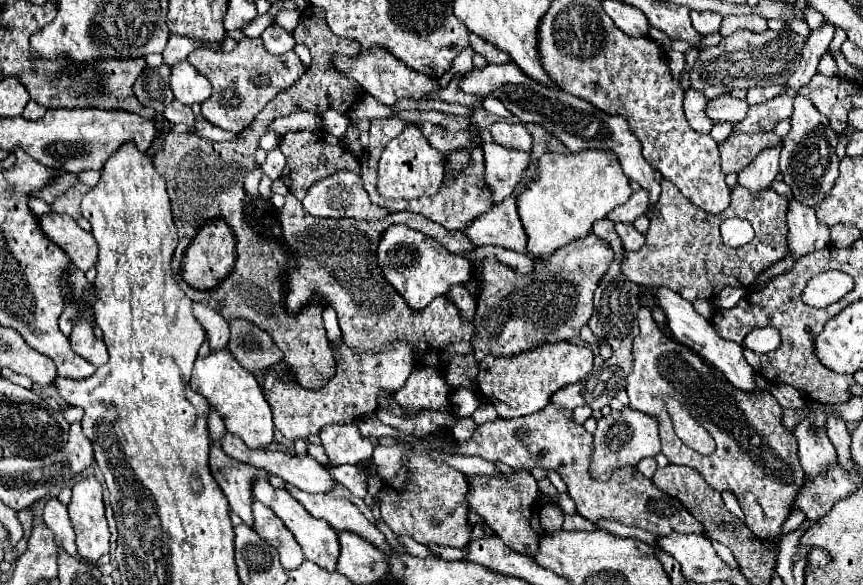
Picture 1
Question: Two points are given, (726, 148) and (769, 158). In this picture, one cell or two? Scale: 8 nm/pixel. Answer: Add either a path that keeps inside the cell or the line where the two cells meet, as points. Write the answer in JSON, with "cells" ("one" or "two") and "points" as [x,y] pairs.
{"cells":"two","points":[[738,173],[746,165],[749,165],[750,161],[753,161],[759,152],[782,141]]}

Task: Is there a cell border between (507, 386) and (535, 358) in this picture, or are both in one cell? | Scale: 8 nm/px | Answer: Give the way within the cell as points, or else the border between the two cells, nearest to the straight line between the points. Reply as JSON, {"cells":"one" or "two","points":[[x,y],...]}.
{"cells":"one","points":[[513,369]]}

